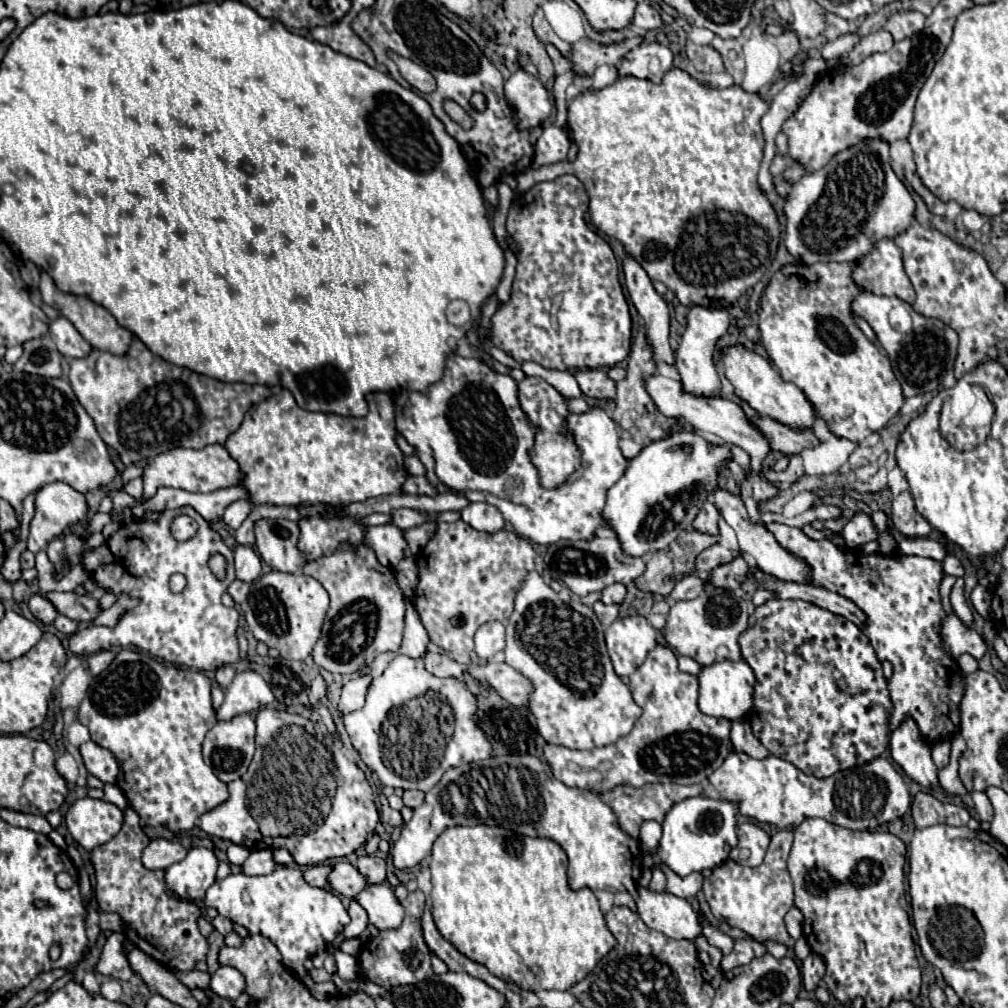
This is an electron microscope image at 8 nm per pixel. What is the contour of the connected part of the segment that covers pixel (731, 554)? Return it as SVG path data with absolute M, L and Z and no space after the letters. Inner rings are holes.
M712 545L708 549L704 549L698 557L696 557L696 571L700 573L712 573L718 565L732 561L736 555L740 555L738 551L730 551L722 545Z

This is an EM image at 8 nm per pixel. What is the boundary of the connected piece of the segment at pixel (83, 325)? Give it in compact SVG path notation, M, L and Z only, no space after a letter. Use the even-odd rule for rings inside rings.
M42 271L42 277L40 277L40 295L44 299L46 305L54 307L60 315L64 315L66 319L72 321L72 325L78 329L78 333L94 347L94 349L100 349L100 351L108 351L108 353L114 353L114 355L122 355L126 353L128 345L130 345L130 339L132 339L132 333L124 327L118 325L118 321L112 317L110 311L106 311L102 305L94 303L90 297L86 295L74 295L74 293L64 293L60 291L52 277Z

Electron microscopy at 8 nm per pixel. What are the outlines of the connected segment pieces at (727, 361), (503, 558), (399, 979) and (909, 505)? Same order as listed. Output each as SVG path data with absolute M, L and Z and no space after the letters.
M730 345L720 351L720 361L724 365L726 379L734 385L734 393L742 401L746 401L752 409L756 409L758 415L772 417L772 419L776 419L784 425L796 427L796 429L812 427L816 413L814 413L810 401L794 383L782 381L780 373L770 365L768 359L760 357L758 353L754 353L752 349L744 347L744 345Z
M462 519L456 523L438 523L434 537L416 555L418 587L414 607L430 635L452 659L470 663L474 635L488 621L506 621L514 609L516 591L524 575L534 571L536 551L526 537L514 531L482 533Z
M420 889L408 893L404 899L404 909L406 917L400 929L388 929L380 931L376 937L372 937L362 953L360 953L360 967L362 975L382 987L396 987L396 985L414 985L424 981L426 977L432 975L432 965L430 965L430 949L424 943L422 931L420 931L420 917L424 909L424 893Z
M904 491L898 497L894 497L892 521L894 527L906 537L928 537L928 533L932 531L932 525L916 511L910 491Z

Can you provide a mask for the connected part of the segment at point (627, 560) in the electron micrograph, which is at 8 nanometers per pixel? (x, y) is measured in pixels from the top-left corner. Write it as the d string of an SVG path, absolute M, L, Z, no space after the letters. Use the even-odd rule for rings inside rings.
M596 537L590 541L556 541L548 547L544 555L544 563L550 569L554 579L560 579L568 585L568 589L580 597L602 591L604 587L612 583L624 583L630 585L634 579L638 579L646 571L644 557L630 557L620 551L620 541L616 537L612 539L600 539Z

